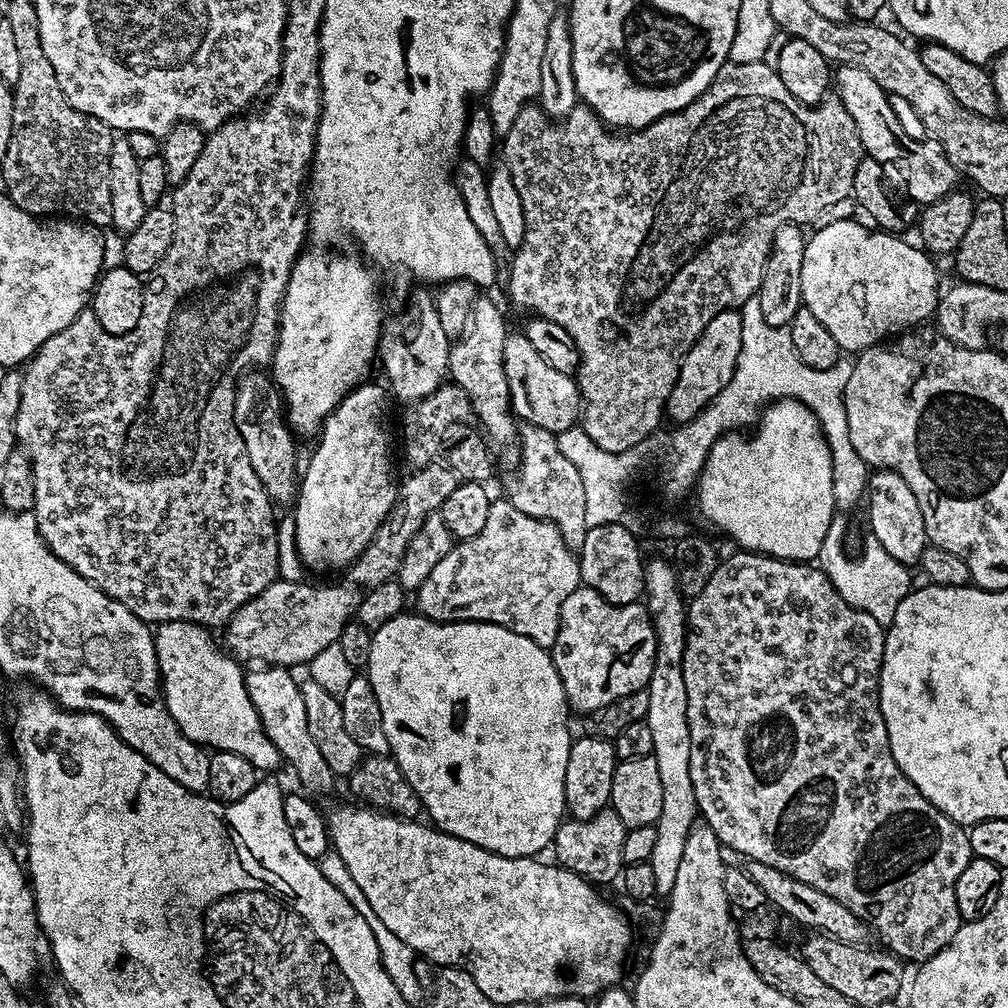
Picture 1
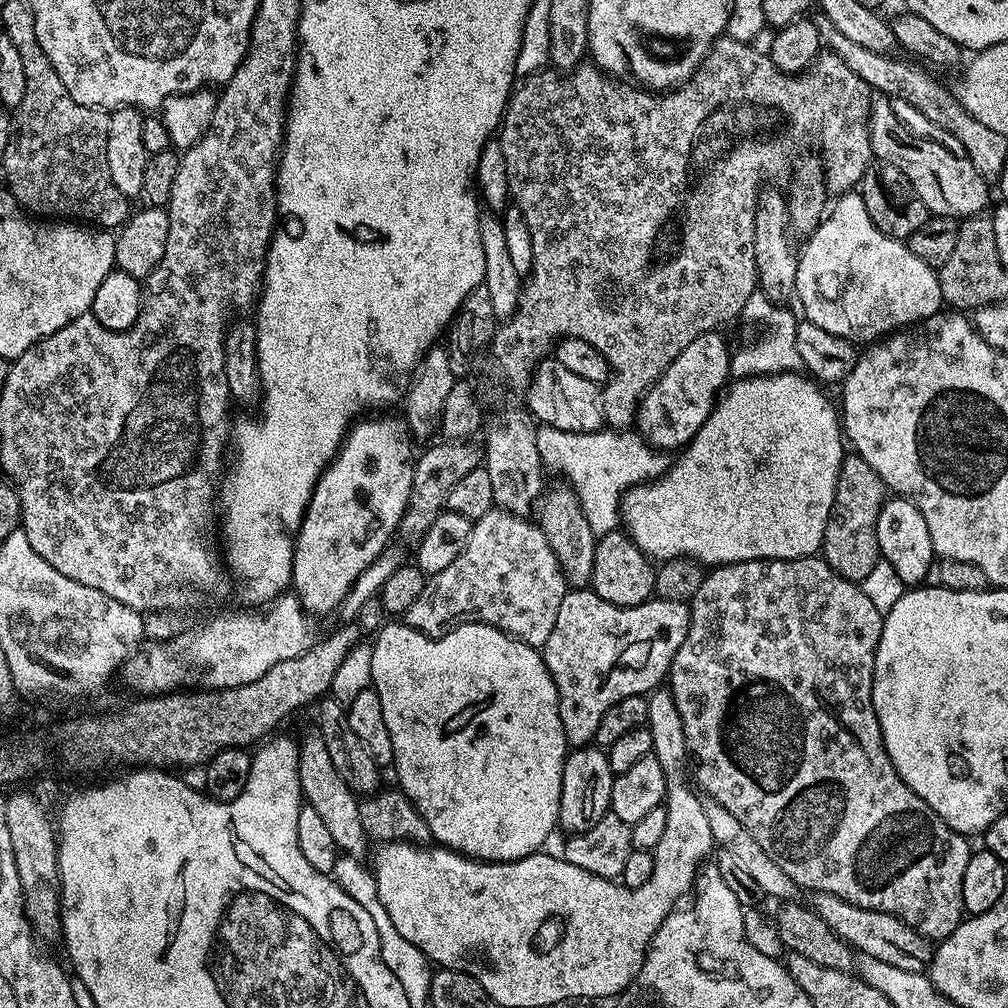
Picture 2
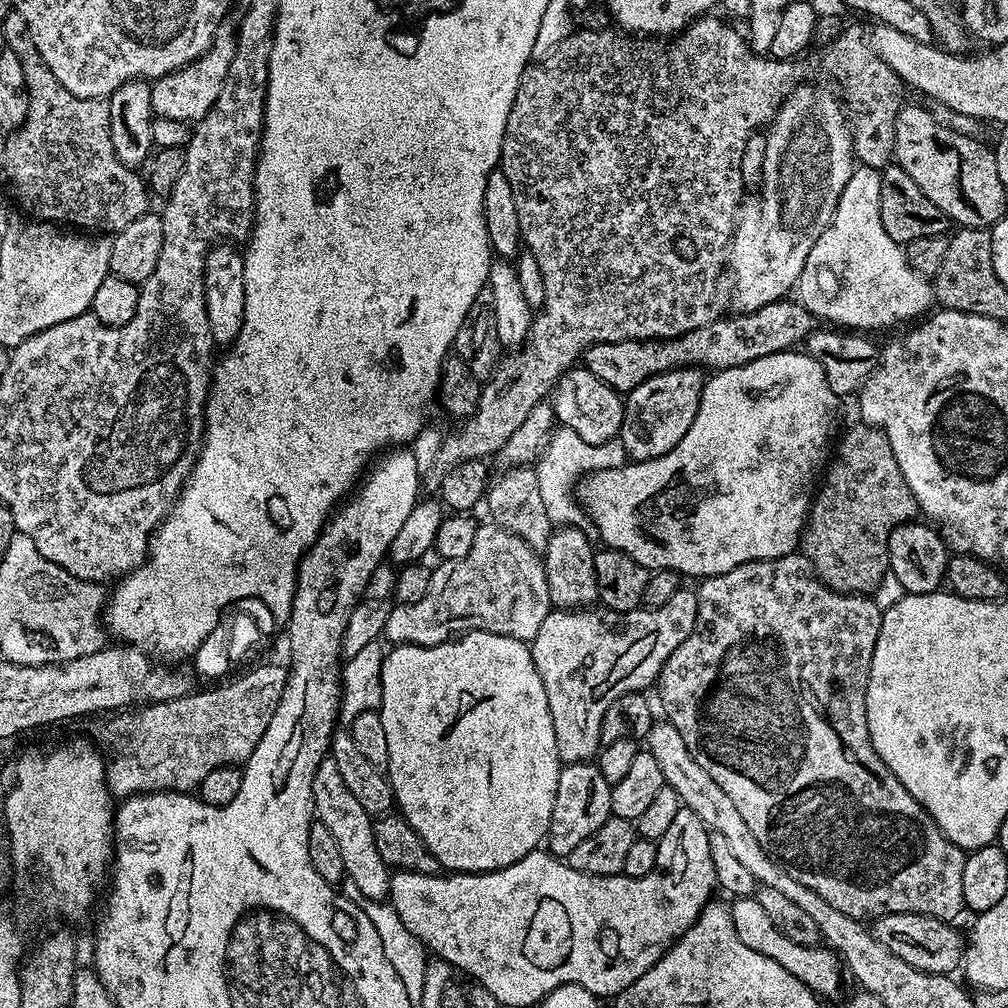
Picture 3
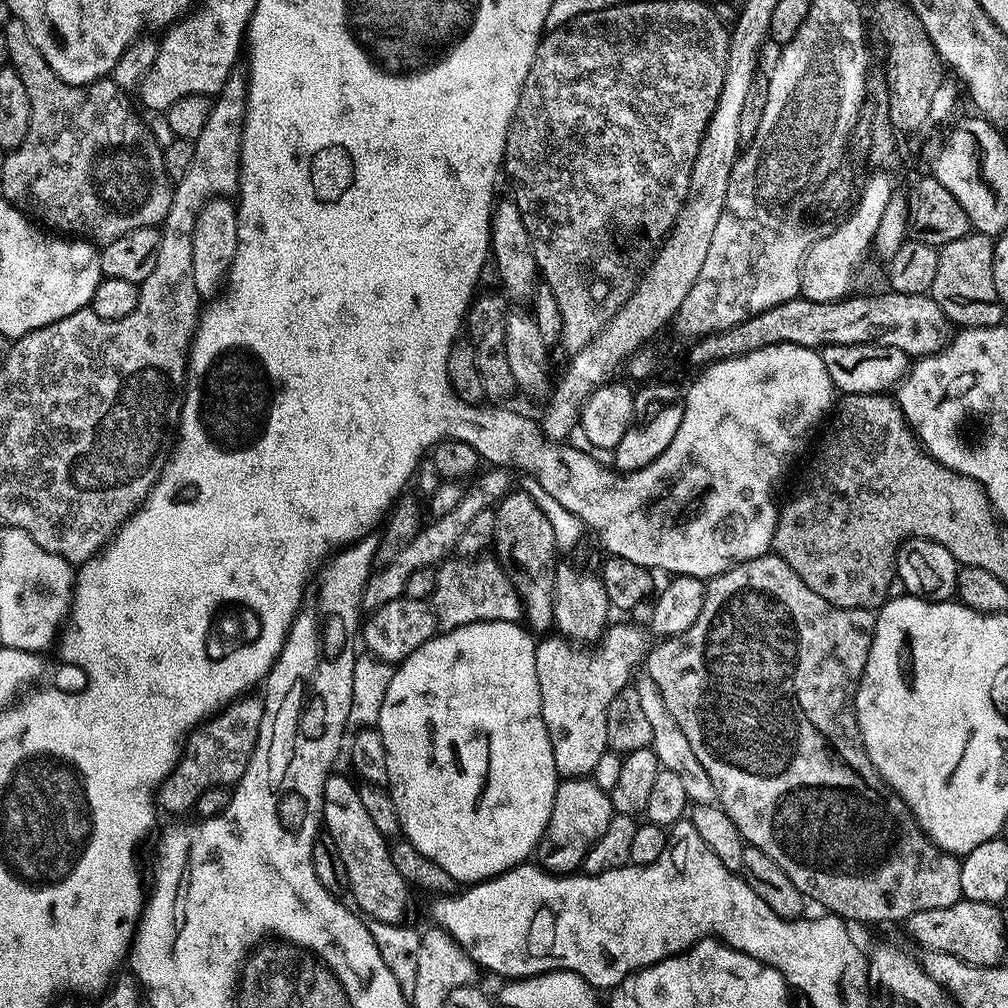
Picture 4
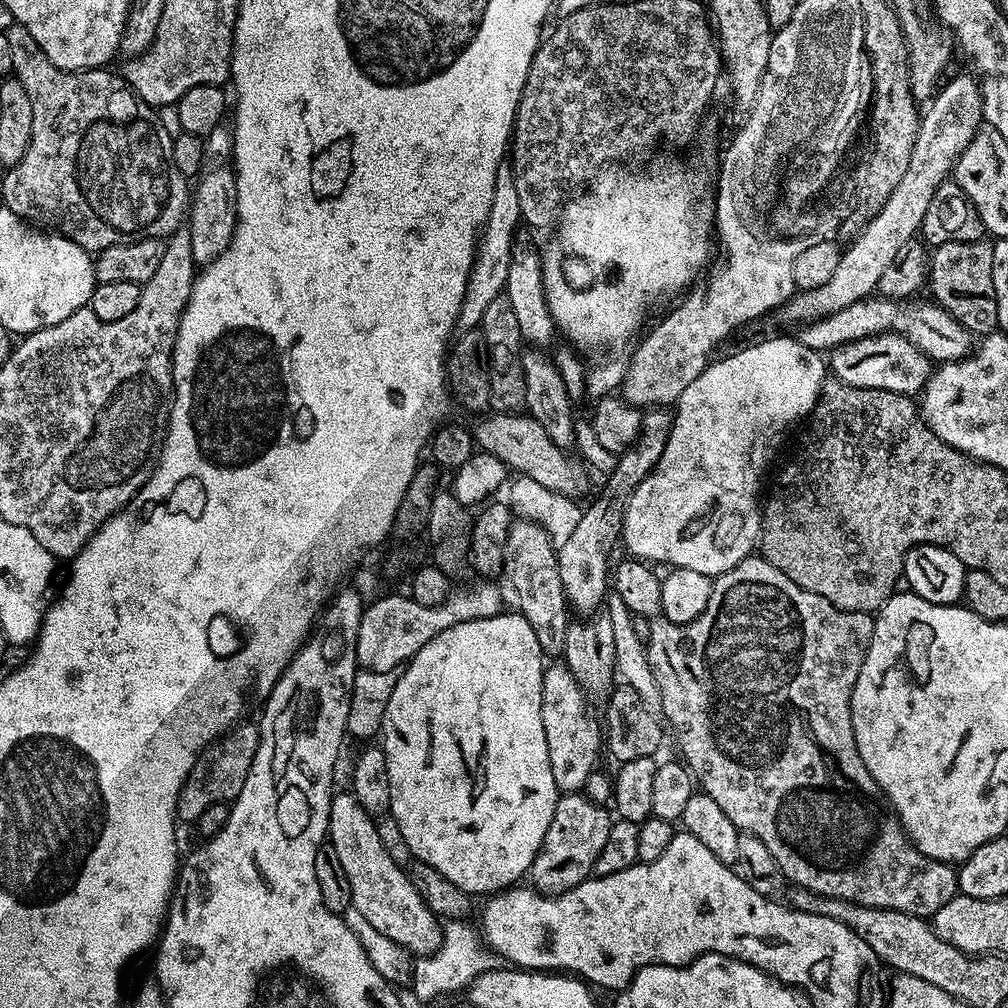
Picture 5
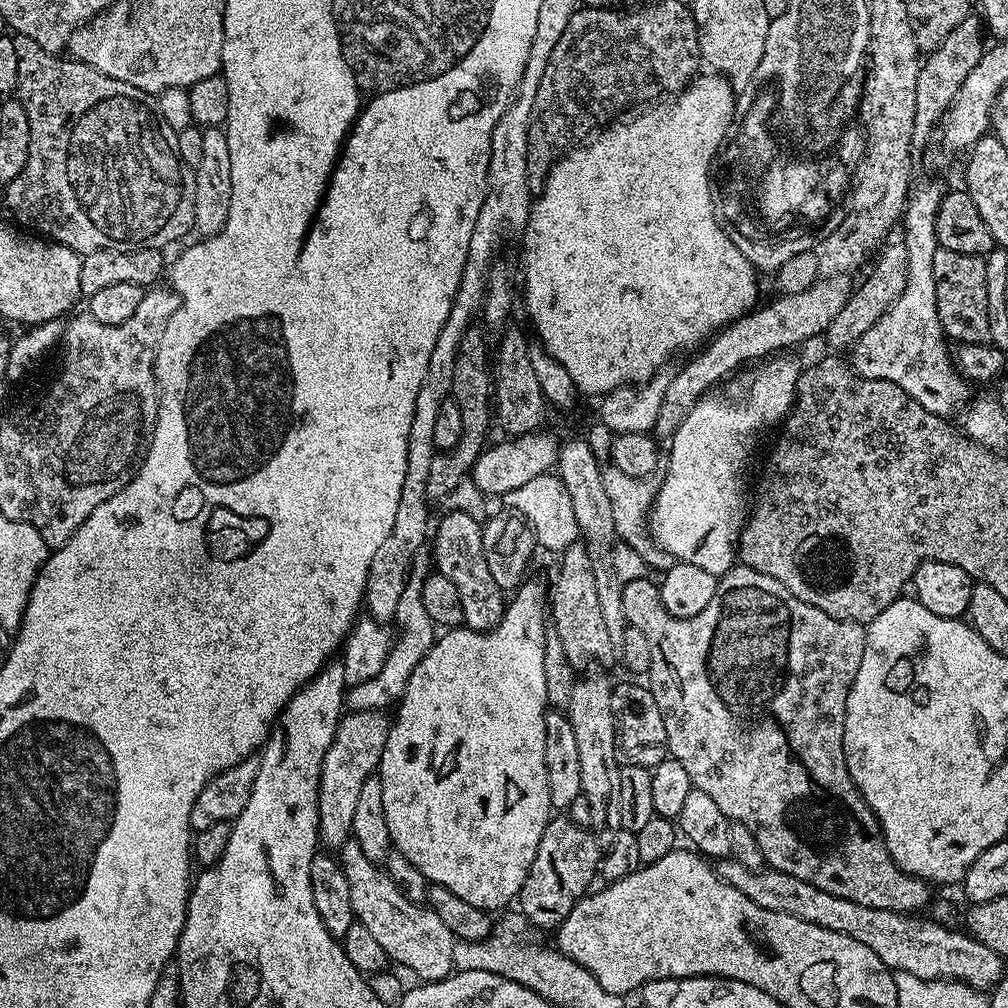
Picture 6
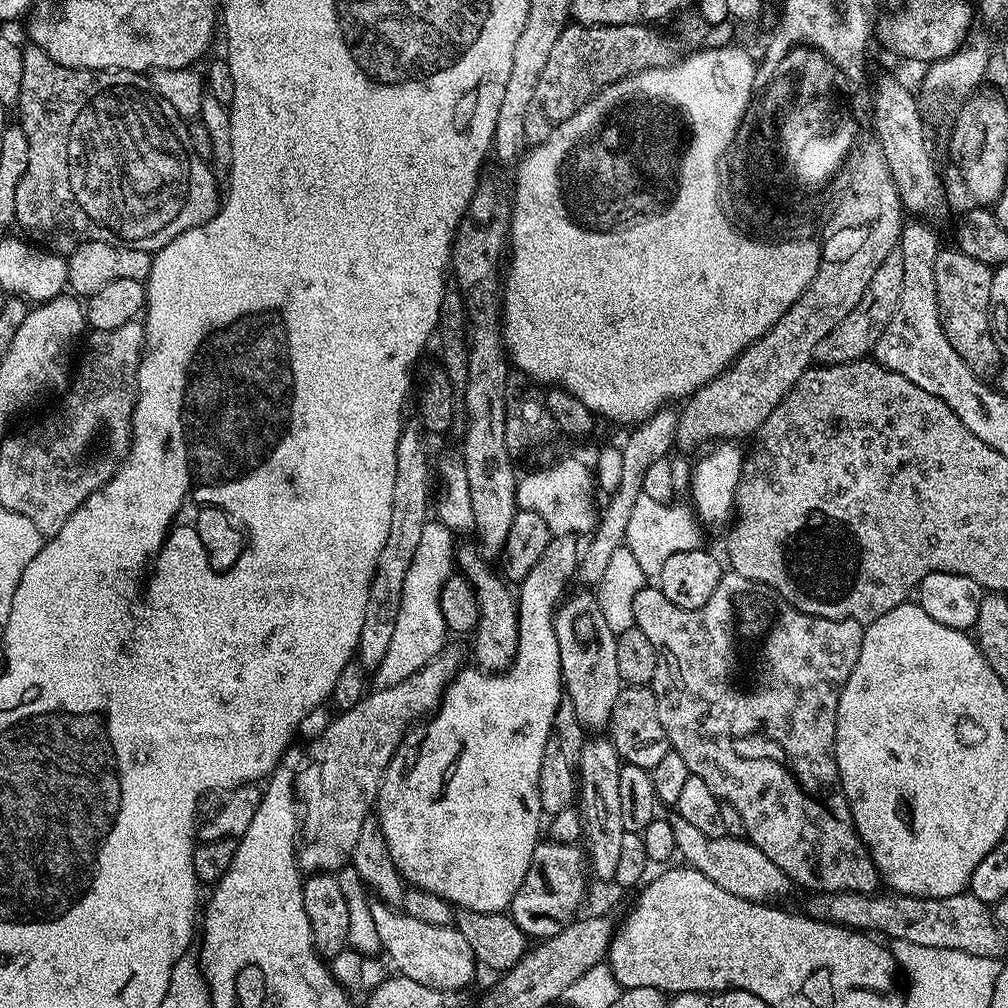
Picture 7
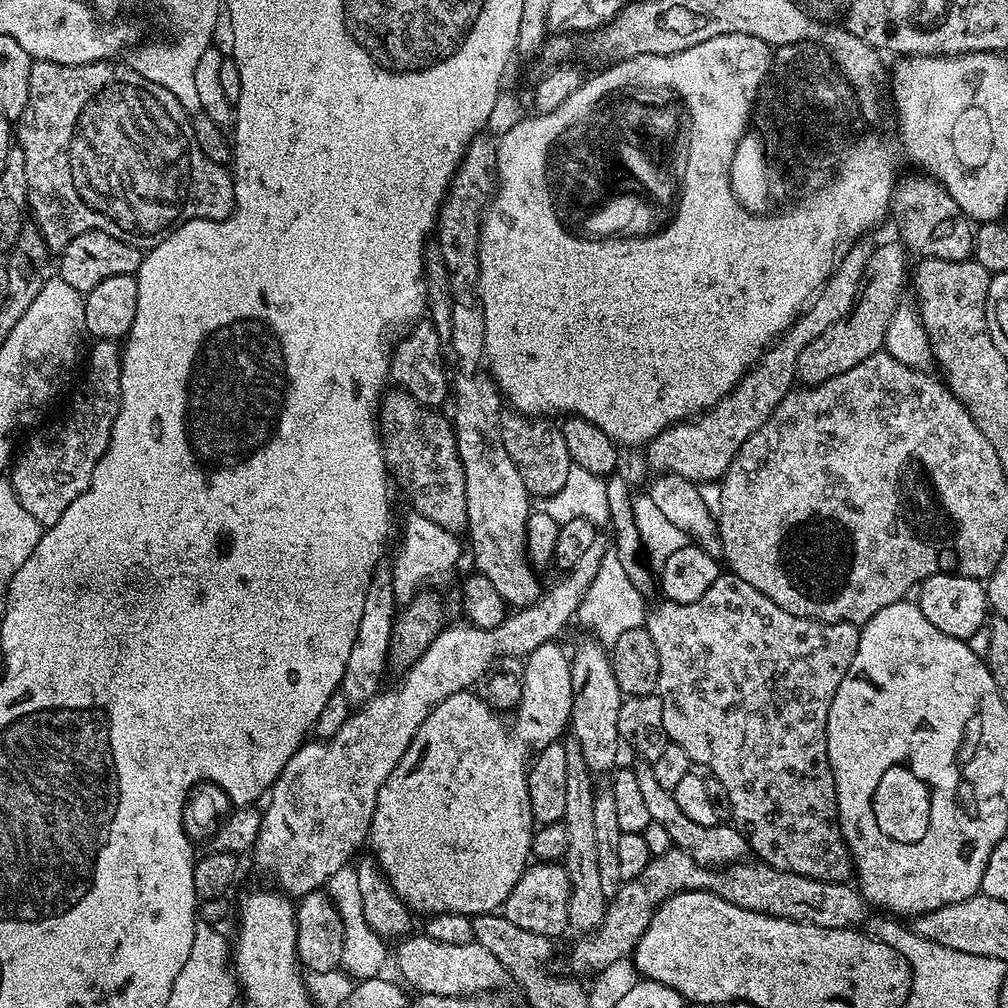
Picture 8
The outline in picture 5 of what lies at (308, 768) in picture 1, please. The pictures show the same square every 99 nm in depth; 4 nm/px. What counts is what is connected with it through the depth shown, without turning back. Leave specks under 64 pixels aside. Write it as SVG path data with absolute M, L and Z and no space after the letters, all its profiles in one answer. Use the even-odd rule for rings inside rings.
M350 790L337 791L332 797L328 836L346 869L352 907L358 910L358 914L362 914L374 930L398 942L398 946L411 952L413 957L429 956L439 950L444 938L441 921L428 909L426 902L422 902L407 871L386 854L386 846L382 846L382 838L376 833L376 820L368 815Z

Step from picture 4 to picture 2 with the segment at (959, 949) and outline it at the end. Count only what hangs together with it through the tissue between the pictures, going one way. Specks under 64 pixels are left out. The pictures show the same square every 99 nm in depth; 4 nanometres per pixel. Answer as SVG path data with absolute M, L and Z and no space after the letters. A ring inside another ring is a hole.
M817 892L811 897L810 908L821 916L831 932L849 944L854 950L872 958L882 958L882 962L890 962L890 966L898 966L898 970L924 972L932 962L933 941L927 940L912 925L898 916L891 916L878 910L866 910L862 906L854 906L834 894Z

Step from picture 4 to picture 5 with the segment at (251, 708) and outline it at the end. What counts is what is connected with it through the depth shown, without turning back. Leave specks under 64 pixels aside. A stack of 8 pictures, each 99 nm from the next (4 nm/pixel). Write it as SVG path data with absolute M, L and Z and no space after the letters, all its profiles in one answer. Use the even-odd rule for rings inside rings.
M248 723L237 724L201 752L182 786L176 803L176 814L181 821L195 822L208 807L215 804L228 804L238 798L242 786L246 786L246 774L250 774L254 754L258 754L260 745L259 723Z

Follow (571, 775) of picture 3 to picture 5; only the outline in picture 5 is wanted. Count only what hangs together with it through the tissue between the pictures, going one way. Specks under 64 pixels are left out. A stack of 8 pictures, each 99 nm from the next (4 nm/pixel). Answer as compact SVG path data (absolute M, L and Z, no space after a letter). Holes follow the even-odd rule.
M578 792L561 795L554 806L554 818L548 820L546 834L540 838L540 848L532 857L530 884L546 896L561 896L593 875L592 867L602 854L602 845L610 834L613 817L602 804L590 802Z

